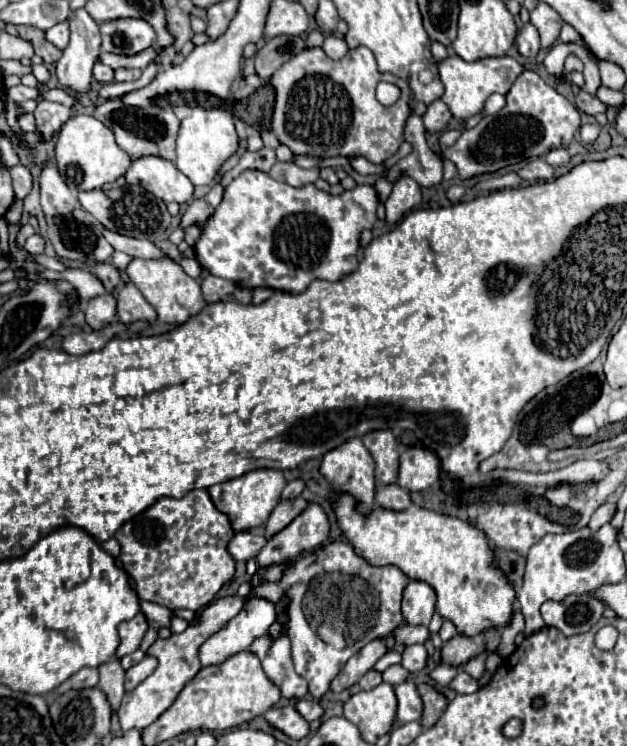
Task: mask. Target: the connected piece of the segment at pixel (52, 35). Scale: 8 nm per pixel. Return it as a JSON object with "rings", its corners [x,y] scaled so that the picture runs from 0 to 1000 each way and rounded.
{"rings":[[[107,27],[104,29],[94,29],[91,35],[78,38],[72,46],[75,46],[75,54],[78,56],[85,56],[91,64],[100,67],[110,59],[110,29]]]}

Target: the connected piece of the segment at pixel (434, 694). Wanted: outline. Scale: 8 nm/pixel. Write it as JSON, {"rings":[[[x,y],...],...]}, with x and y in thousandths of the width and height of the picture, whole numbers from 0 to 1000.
{"rings":[[[668,917],[665,920],[668,925],[668,933],[675,938],[675,957],[671,957],[671,973],[681,979],[687,976],[700,960],[707,957],[707,952],[713,949],[713,938],[707,930],[700,930],[691,920],[684,917]]]}

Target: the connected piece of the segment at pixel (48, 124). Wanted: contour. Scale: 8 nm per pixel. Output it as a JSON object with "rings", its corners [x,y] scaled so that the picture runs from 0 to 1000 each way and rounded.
{"rings":[[[65,134],[53,153],[59,161],[59,177],[69,180],[72,185],[81,185],[88,174],[94,174],[107,164],[107,158],[113,155],[113,147],[94,137]]]}

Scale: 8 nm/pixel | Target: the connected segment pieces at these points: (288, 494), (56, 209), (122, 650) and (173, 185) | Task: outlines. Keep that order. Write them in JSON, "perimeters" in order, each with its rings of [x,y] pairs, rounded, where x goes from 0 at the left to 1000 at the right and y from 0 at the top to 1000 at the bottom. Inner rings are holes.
{"perimeters":[[[[470,641],[470,643],[458,646],[458,651],[455,651],[455,657],[451,657],[448,668],[451,668],[451,670],[461,670],[461,668],[474,668],[474,665],[483,660],[483,654],[486,654],[486,646],[483,646],[480,641]]],[[[88,220],[69,225],[62,244],[65,244],[65,279],[75,292],[104,290],[126,276],[123,263],[107,252]]],[[[222,820],[215,828],[209,831],[199,831],[190,836],[190,855],[193,855],[193,863],[187,869],[187,882],[196,882],[199,877],[209,877],[222,869],[222,861],[228,855],[234,845],[234,831],[231,826]]],[[[250,209],[212,214],[199,239],[203,247],[219,247],[231,252],[244,263],[257,265],[263,273],[295,273],[308,268],[311,249],[305,247],[305,241],[292,231],[285,231],[276,217]]]]}

